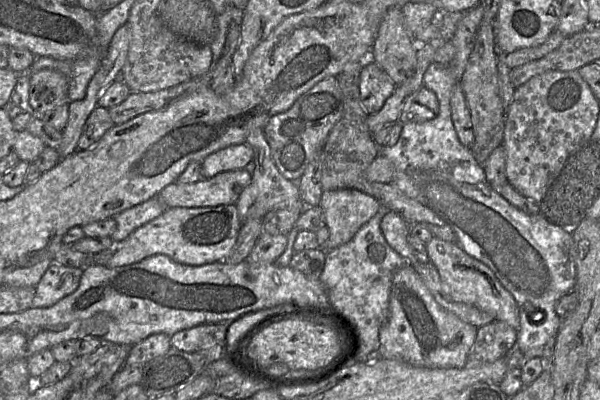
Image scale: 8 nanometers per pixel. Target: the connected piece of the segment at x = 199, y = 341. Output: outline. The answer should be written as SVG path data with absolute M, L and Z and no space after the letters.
M209 323L178 331L170 339L173 348L192 353L224 344L226 333L227 323Z

